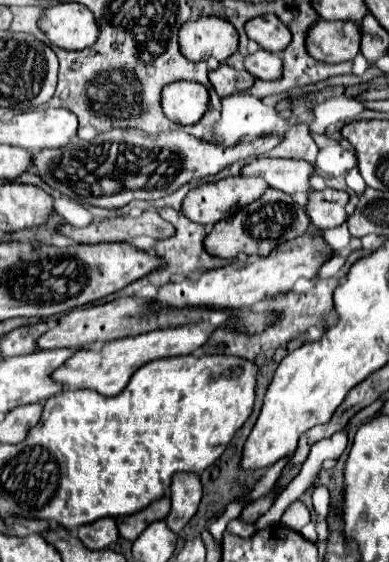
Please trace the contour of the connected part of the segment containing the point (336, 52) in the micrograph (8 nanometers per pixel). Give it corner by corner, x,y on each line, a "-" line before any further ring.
318,19
308,29
306,51
324,63
352,61
360,51
360,27
352,21

